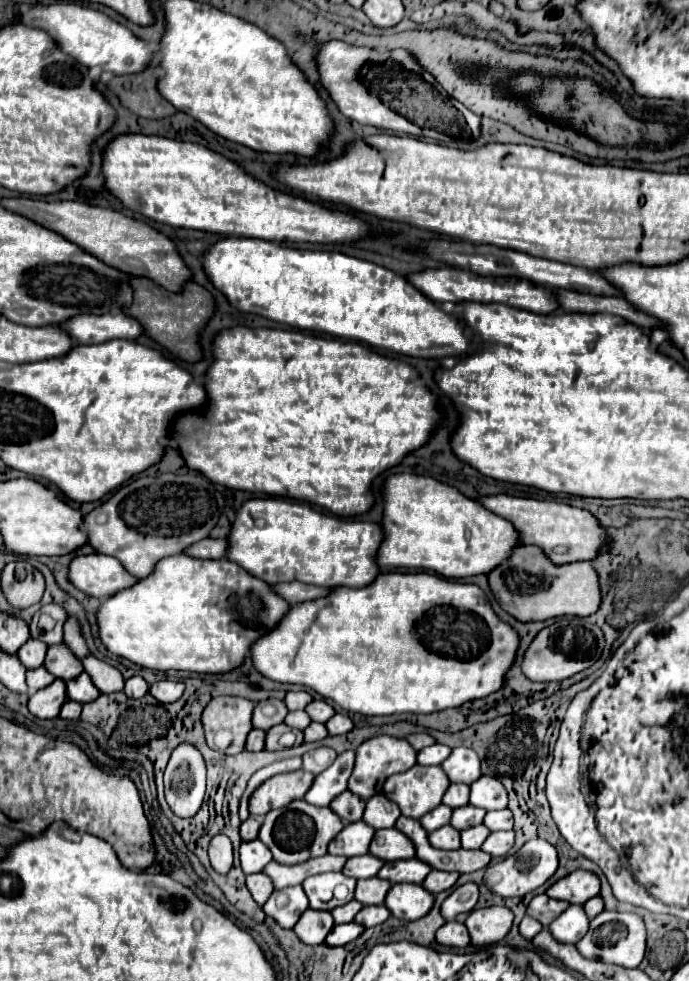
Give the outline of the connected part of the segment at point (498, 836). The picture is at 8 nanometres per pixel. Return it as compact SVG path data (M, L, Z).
M495 831L487 837L487 841L483 843L483 851L491 853L493 857L503 857L509 853L509 849L515 843L515 833L513 831Z

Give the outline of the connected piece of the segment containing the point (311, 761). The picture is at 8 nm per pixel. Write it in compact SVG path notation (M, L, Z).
M317 747L303 755L303 769L313 775L319 775L323 769L327 769L335 761L335 757L337 757L337 753L333 749Z

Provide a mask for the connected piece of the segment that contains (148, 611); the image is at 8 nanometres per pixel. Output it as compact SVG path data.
M189 555L165 557L157 563L153 577L123 589L107 599L99 609L99 633L103 645L135 665L155 671L191 671L191 673L227 673L245 661L251 645L271 633L291 603L277 595L269 583L253 577L241 565L229 559L205 561Z

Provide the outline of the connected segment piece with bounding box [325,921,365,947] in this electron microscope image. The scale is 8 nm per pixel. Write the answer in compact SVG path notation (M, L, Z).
M351 921L351 923L343 923L343 925L335 925L335 929L331 929L329 937L327 937L327 945L345 945L345 943L351 943L355 941L361 933L365 931L363 925Z

